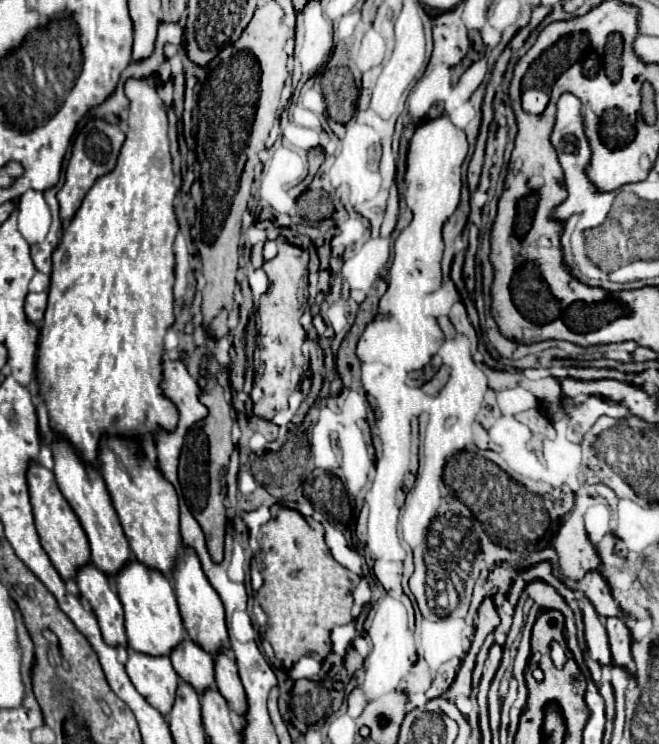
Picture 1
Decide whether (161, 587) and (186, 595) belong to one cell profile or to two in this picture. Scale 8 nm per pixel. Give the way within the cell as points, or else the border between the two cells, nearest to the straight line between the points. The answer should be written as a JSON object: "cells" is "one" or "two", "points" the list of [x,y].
{"cells":"two","points":[[171,576],[187,638]]}

